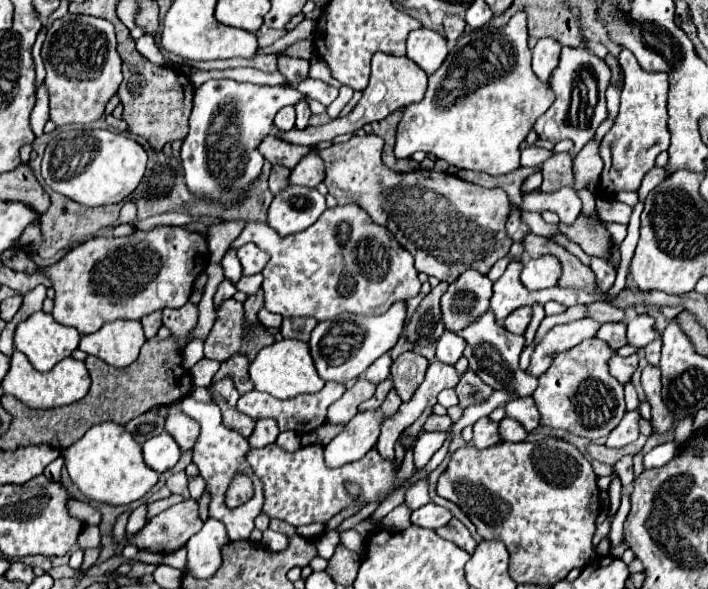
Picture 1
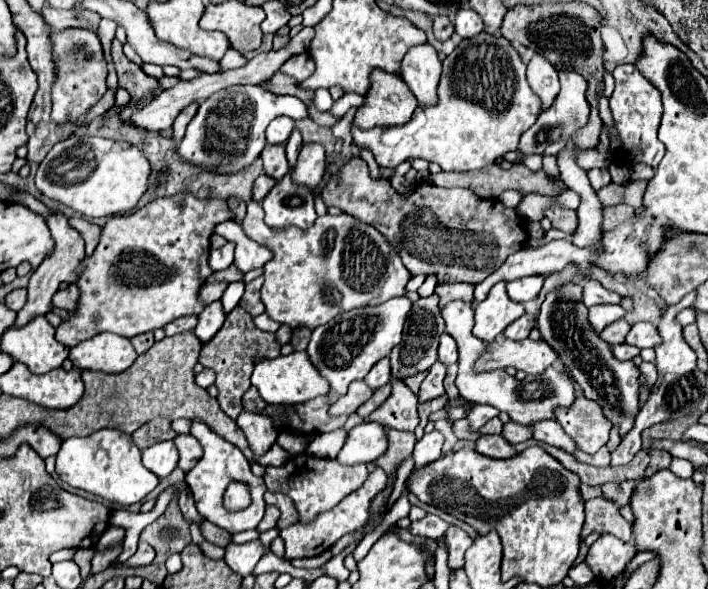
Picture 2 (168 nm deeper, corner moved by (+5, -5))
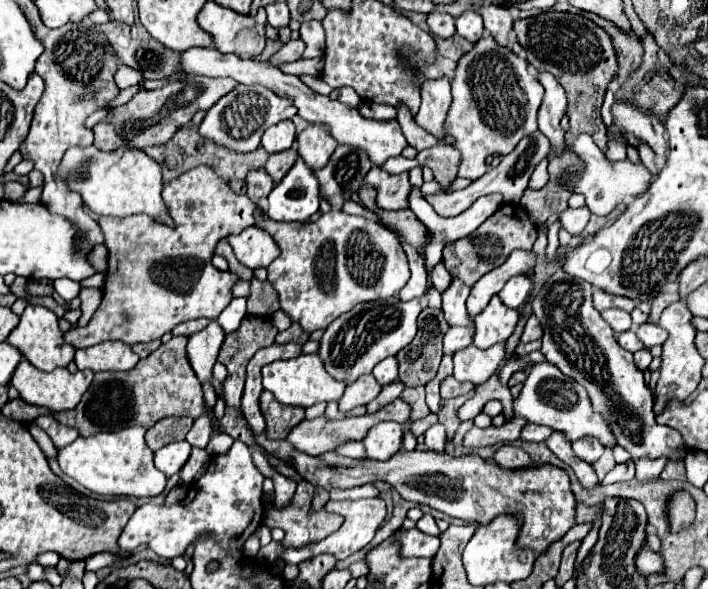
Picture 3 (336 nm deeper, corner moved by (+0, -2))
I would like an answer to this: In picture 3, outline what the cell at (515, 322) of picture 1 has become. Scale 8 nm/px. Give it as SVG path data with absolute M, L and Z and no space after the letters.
M532 315L532 317L526 321L526 327L524 327L524 333L522 333L520 341L522 341L522 343L528 343L528 341L536 341L536 339L540 339L540 337L542 337L542 327L538 325L536 317Z

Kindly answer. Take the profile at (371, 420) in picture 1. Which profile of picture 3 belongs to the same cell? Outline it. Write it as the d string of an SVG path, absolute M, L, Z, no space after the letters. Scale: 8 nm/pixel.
M382 421L382 423L374 425L362 439L366 457L374 459L374 461L390 459L400 449L402 433L404 433L404 427L400 423Z

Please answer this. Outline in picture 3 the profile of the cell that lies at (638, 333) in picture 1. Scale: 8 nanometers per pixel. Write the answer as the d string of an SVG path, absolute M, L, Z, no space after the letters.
M644 323L644 325L640 325L640 327L636 329L636 335L638 335L638 339L644 343L646 349L650 349L650 347L654 347L654 345L662 345L662 343L666 341L666 337L668 337L668 333L666 333L662 327L654 325L654 323Z

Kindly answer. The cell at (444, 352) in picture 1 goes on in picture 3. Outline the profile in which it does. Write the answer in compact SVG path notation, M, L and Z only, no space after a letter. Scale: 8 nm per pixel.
M450 327L448 333L444 335L444 353L452 355L468 345L472 345L472 335L474 329L466 329L466 327Z

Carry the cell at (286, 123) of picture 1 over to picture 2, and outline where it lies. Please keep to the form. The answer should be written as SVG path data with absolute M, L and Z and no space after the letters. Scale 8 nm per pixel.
M279 116L275 118L269 126L267 126L267 144L285 144L291 130L293 130L293 120L287 116Z

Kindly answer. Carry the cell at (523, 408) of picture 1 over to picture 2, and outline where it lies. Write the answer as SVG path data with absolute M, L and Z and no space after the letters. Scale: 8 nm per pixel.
M541 420L539 424L533 424L531 430L533 430L533 438L537 442L545 442L549 446L561 448L561 450L569 452L571 456L575 456L575 444L573 444L573 440L563 432L563 428L557 422L553 422L553 420Z

